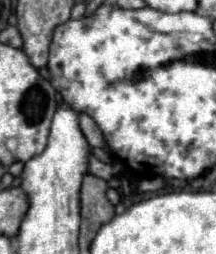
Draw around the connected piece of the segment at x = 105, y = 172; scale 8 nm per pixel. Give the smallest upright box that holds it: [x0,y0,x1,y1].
[90,155,114,181]

